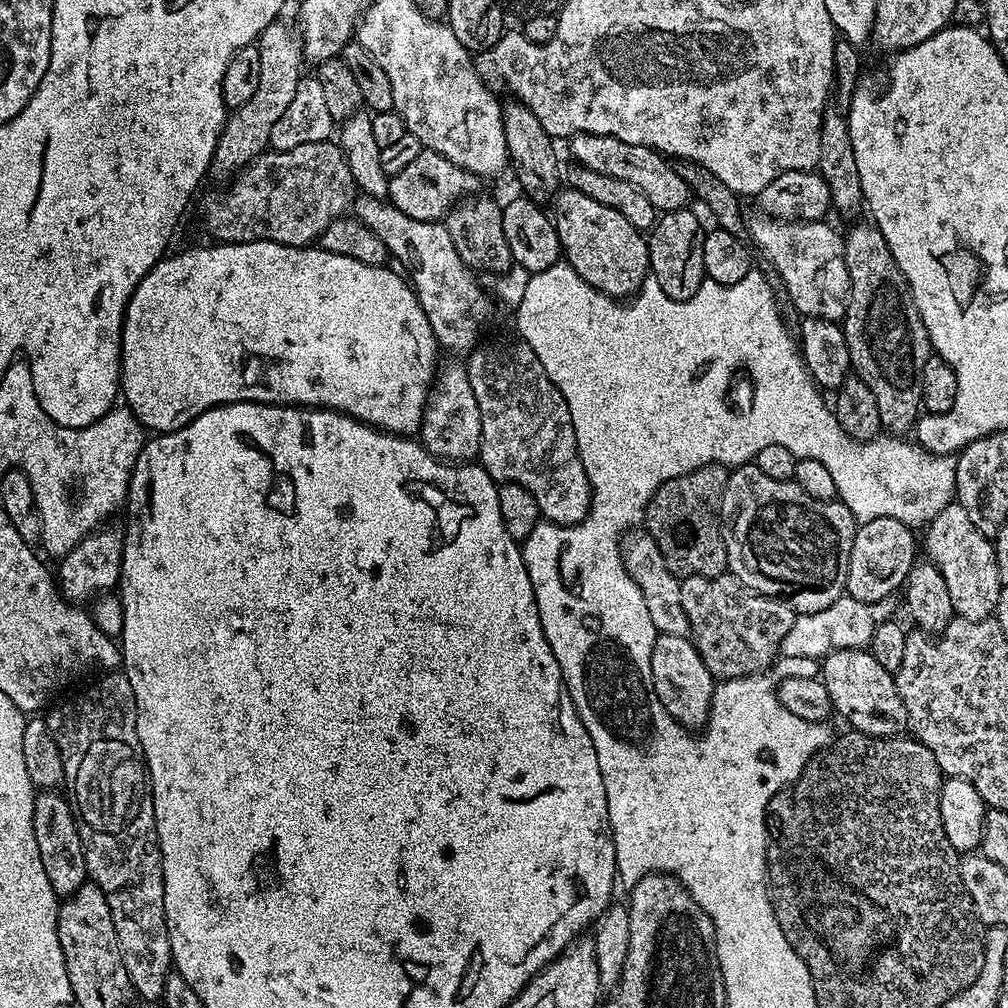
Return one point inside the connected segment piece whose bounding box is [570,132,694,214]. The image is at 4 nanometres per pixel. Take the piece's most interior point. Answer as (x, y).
(646, 169)

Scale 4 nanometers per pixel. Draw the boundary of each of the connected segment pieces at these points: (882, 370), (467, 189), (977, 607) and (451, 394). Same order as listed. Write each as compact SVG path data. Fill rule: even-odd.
M875 223L856 224L844 236L844 261L848 275L848 309L844 312L842 327L846 334L846 346L850 350L852 372L860 377L874 393L878 402L878 418L881 429L888 434L908 434L921 415L922 405L922 366L926 366L928 357L933 351L928 341L926 326L920 321L914 298L908 289L906 278L886 246L886 238L876 228Z
M424 148L418 158L414 158L414 162L407 164L406 170L398 170L398 174L388 177L387 199L410 218L440 222L460 201L479 193L480 184L481 177L467 172L465 168L459 168L450 162L450 158Z
M958 502L948 504L941 510L932 523L927 525L925 536L922 536L922 548L926 551L927 559L936 565L936 569L946 578L946 590L950 590L950 602L952 610L956 616L961 616L967 620L987 620L995 613L1000 597L1001 582L996 565L996 549L993 541L984 536L974 522L970 522L970 517L966 515L966 510Z
M463 363L453 368L439 369L434 381L434 391L424 409L418 439L425 450L437 460L445 462L472 462L479 457L482 442L482 418L478 410L478 398L470 386L467 367Z

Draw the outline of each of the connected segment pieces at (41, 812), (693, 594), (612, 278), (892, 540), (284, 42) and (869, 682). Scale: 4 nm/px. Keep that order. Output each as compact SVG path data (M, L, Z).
M44 790L39 793L34 802L34 838L38 842L38 854L42 854L42 866L46 866L46 878L50 878L50 886L55 890L57 897L67 898L74 895L79 888L89 879L88 867L84 861L84 847L80 841L80 831L76 825L76 813L74 811L73 805L70 803L69 797L67 795L59 796L61 793L56 790Z
M731 574L683 577L680 593L690 639L706 662L706 670L720 682L767 673L776 655L781 655L786 633L798 615L786 601L752 592Z
M568 186L557 191L554 197L554 223L560 239L560 250L563 259L580 275L580 279L590 282L599 292L613 298L628 298L640 291L645 280L649 279L648 242L645 233L639 228L630 226L618 210L610 210L610 206L602 206L602 202L594 202L594 198L586 198L578 189Z
M874 518L860 524L850 550L848 577L846 578L847 595L858 598L867 604L879 604L887 601L892 591L903 589L908 571L917 563L918 536L909 525L898 518Z
M283 22L270 25L263 34L262 47L262 75L258 78L258 91L246 102L246 106L235 109L224 121L224 129L214 150L214 158L210 169L211 175L235 177L241 168L252 163L270 145L270 130L278 118L290 106L294 93L298 90L298 82L302 78L300 67L306 64L304 50L301 44L300 33Z
M838 648L824 657L822 679L830 698L835 715L848 723L849 729L864 732L867 736L899 737L903 728L909 727L906 706L898 694L893 673L882 670L868 648Z

